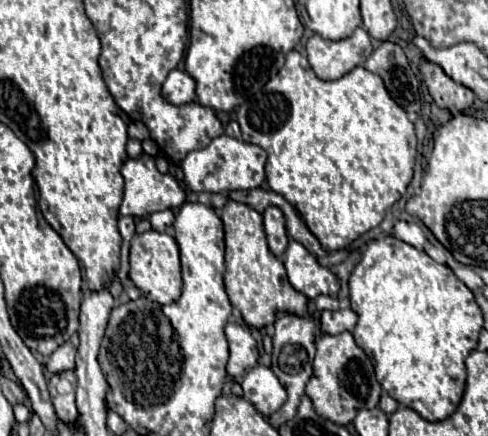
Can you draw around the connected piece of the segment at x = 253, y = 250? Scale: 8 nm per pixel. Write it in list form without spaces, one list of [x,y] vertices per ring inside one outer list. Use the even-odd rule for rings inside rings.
[[[229,201],[223,207],[221,221],[225,225],[225,291],[233,307],[241,311],[245,323],[255,329],[265,329],[275,323],[277,311],[305,315],[309,299],[291,287],[283,263],[269,251],[263,231],[263,217],[245,203]]]

